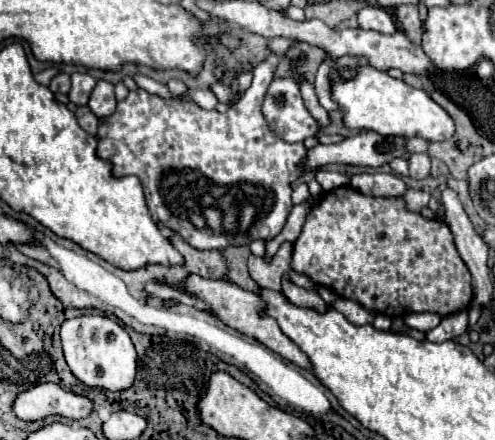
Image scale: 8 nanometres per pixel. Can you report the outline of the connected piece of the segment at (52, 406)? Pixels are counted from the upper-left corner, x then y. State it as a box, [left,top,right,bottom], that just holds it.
[12,382,92,420]

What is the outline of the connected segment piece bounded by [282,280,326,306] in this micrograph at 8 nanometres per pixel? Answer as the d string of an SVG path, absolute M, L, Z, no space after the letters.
M282 280L282 292L296 306L326 306L326 302L316 292L310 292L306 288L298 288L290 280Z

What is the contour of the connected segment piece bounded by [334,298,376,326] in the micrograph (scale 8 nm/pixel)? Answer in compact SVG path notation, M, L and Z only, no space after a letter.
M338 298L334 302L336 310L340 310L350 322L356 322L356 324L368 324L368 322L374 322L376 318L376 312L374 310L366 310L364 306L360 306L358 302L352 302L352 300L346 300L346 298Z

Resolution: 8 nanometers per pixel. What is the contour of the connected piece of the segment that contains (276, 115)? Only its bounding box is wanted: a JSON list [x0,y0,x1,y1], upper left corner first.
[262,78,318,142]

